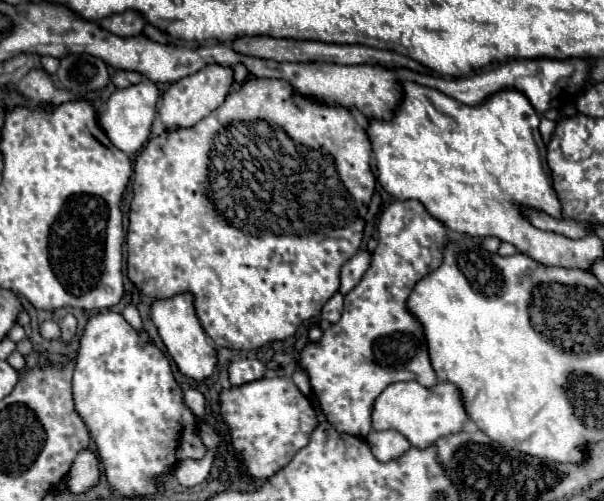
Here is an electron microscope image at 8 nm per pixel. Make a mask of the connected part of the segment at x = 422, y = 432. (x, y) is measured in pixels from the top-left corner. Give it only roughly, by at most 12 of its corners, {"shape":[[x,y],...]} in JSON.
{"shape":[[389,384],[373,402],[373,430],[415,448],[467,422],[457,388]]}

